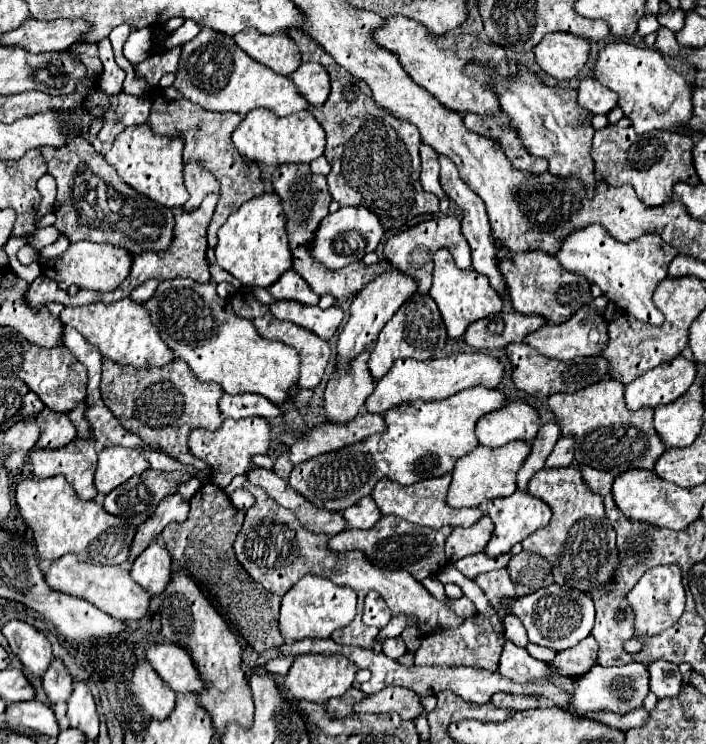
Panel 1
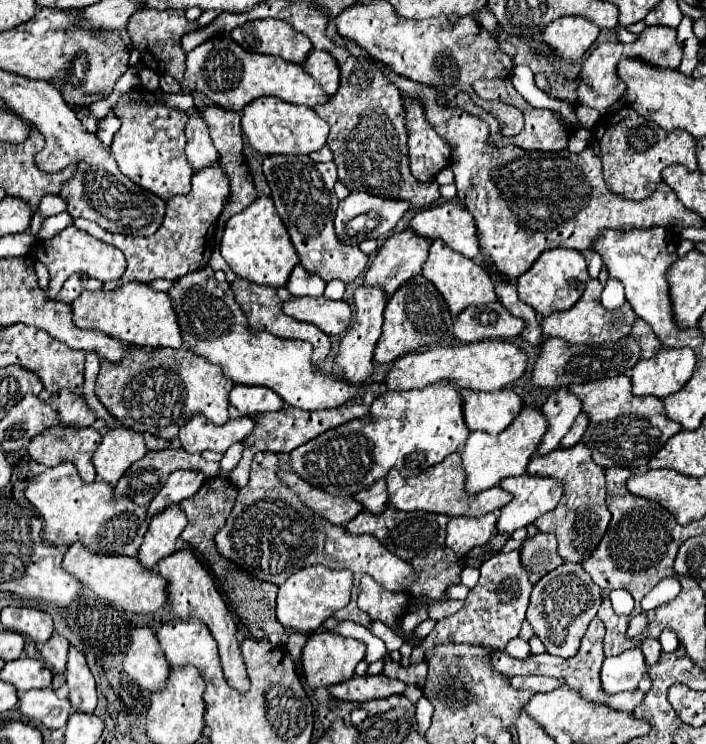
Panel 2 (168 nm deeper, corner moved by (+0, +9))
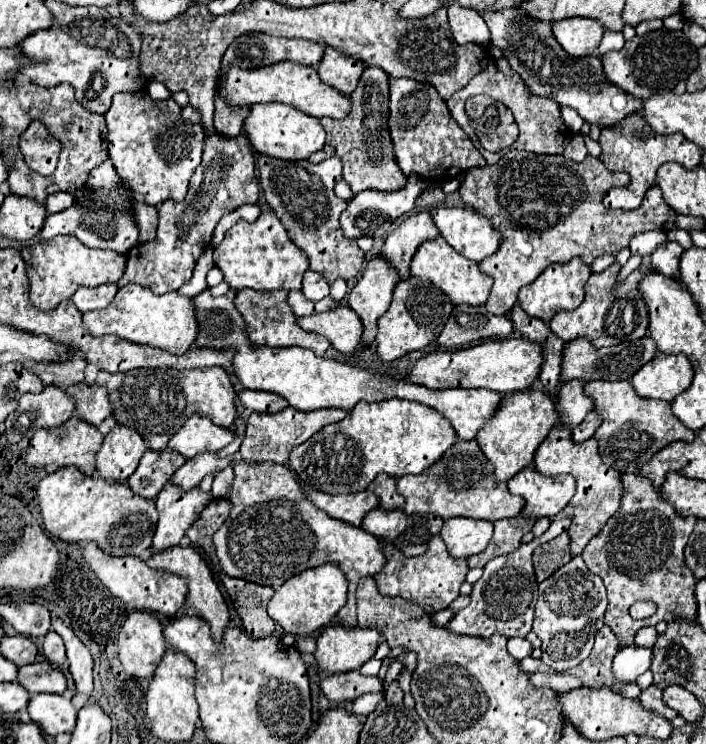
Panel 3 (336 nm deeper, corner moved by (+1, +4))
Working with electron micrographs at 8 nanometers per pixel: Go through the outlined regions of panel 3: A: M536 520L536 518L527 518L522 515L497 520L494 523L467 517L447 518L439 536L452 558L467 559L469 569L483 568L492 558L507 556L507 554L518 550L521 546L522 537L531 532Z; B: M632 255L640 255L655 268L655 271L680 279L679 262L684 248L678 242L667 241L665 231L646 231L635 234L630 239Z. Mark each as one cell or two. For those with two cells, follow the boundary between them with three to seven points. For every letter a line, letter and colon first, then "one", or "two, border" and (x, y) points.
A: two, border (493, 523), (492, 535), (485, 548), (466, 558)
B: two, border (667, 241), (658, 245), (648, 255), (648, 260)

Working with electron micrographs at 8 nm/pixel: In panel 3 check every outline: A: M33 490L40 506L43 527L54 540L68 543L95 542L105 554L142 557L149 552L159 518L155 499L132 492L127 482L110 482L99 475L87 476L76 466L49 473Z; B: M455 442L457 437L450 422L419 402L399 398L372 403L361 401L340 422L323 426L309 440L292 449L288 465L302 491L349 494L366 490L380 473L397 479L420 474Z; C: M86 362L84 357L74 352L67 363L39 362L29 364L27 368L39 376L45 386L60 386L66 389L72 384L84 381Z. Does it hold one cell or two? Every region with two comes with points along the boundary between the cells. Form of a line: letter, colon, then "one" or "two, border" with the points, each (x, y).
A: one
B: one
C: one

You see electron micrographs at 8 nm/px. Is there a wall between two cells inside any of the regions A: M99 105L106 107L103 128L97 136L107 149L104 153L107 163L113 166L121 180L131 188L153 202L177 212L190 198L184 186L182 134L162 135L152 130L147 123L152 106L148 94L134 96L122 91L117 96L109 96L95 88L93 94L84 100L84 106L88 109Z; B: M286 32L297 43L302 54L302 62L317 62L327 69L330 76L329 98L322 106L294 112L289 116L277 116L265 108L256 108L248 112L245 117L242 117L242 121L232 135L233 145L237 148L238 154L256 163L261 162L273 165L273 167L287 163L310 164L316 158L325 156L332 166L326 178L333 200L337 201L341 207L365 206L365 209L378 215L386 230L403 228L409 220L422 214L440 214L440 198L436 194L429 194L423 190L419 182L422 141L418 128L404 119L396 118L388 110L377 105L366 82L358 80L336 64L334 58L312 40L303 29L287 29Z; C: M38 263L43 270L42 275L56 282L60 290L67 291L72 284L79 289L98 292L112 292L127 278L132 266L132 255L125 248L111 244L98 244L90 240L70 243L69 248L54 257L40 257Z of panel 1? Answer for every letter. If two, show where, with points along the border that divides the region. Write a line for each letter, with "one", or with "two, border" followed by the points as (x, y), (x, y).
A: two, border (146, 123), (125, 127), (114, 138), (107, 150)
B: two, border (310, 109), (310, 113), (324, 131), (324, 155)
C: one

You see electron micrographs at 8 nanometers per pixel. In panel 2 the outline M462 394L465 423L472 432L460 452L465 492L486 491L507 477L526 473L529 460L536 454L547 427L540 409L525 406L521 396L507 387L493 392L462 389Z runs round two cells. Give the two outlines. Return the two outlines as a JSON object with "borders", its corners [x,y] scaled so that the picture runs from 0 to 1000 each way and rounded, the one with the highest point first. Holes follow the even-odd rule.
{"borders":[[[[718,520],[698,527],[654,523],[654,530],[656,558],[667,581],[707,585],[729,566],[744,546],[738,532]]],[[[742,546],[729,566],[707,585],[693,585],[686,579],[669,579],[652,608],[657,633],[660,663],[671,664],[705,653],[718,641],[732,641],[745,636],[752,614],[759,610],[766,589],[775,574],[763,548]]]]}

